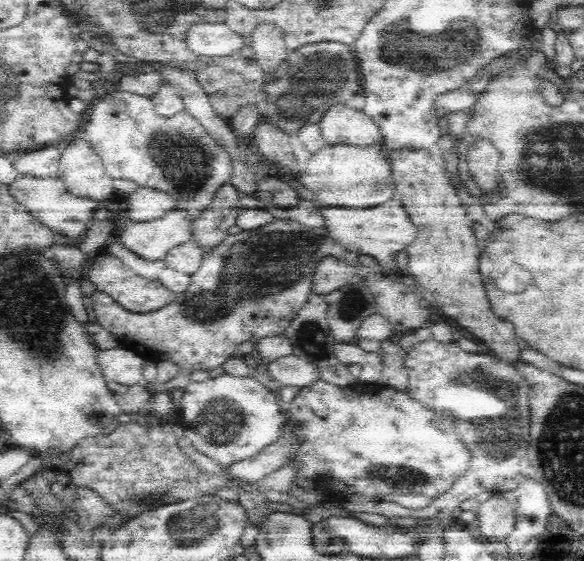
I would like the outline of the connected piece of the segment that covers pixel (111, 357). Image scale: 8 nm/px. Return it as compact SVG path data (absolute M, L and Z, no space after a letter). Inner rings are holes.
M122 344L116 347L109 347L108 349L101 349L98 352L97 360L106 382L117 382L123 386L134 386L140 384L141 386L147 384L143 376L144 358L137 354L131 348L128 348Z

